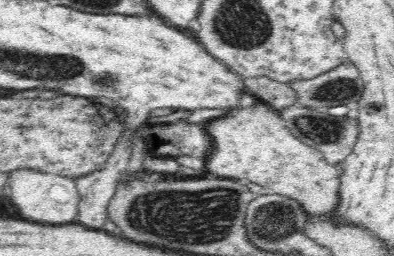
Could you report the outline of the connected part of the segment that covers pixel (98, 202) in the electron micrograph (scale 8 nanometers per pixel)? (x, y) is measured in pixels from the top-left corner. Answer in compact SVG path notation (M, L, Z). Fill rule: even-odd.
M130 133L124 134L121 139L102 168L87 176L76 178L76 187L82 195L78 203L78 221L86 227L104 227L108 219L108 201L116 193L116 187L128 169L133 147Z

